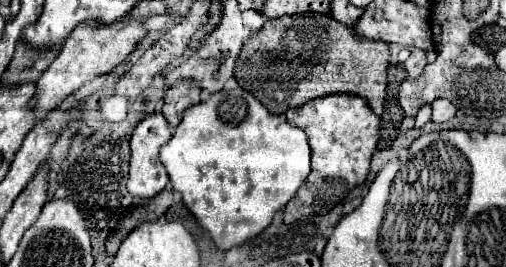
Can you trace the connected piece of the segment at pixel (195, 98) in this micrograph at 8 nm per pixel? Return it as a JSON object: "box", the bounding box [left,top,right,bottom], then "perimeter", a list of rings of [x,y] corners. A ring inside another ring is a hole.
{"box":[161,80,201,128],"perimeter":[[[189,80],[177,82],[177,84],[173,84],[167,90],[167,94],[163,98],[163,110],[161,110],[161,114],[171,122],[169,124],[171,128],[175,128],[181,122],[183,112],[187,108],[191,108],[193,104],[201,102],[199,94],[201,94],[201,88],[195,82],[189,82]]]}

